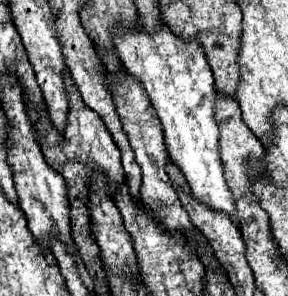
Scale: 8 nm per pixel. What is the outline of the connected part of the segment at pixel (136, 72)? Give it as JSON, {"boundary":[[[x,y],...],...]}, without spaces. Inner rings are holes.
{"boundary":[[[160,25],[156,35],[148,35],[140,27],[140,35],[124,35],[124,39],[120,39],[120,61],[124,63],[128,75],[142,83],[150,105],[160,119],[168,151],[172,151],[172,163],[186,177],[192,197],[212,211],[224,211],[232,223],[240,227],[236,199],[226,185],[220,161],[220,131],[214,117],[214,77],[200,45],[178,39],[166,25]]]}

